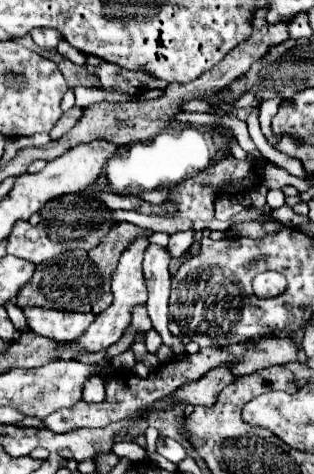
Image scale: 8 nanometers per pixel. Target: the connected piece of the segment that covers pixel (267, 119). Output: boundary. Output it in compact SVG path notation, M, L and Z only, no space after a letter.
M277 95L276 98L267 99L260 105L259 121L262 132L269 143L274 142L275 135L271 130L271 121L279 109L279 104L283 101L283 97Z

